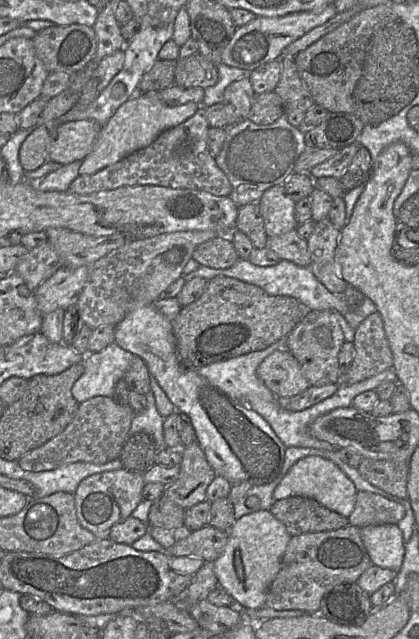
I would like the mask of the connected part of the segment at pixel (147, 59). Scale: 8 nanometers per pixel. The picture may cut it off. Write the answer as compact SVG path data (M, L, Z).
M170 23L164 28L141 27L135 37L126 42L124 46L125 60L122 69L92 103L87 106L76 104L59 119L53 122L42 123L47 124L47 126L57 126L72 121L92 120L97 122L101 127L104 126L124 103L136 94L140 94L139 84L143 74L159 59L158 54L160 49L167 41L173 38L173 33L174 23Z

